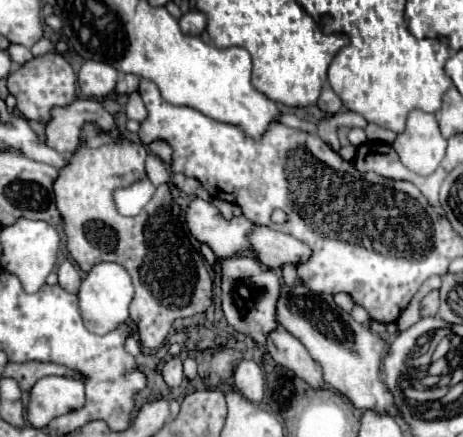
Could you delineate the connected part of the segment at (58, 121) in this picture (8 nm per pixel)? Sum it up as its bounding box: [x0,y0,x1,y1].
[47,98,117,156]

